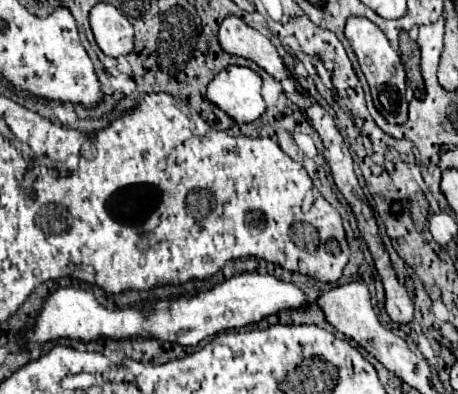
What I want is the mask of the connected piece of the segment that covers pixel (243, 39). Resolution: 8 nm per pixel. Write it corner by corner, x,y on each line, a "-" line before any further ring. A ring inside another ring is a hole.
238,16
224,18
220,24
218,42
224,52
254,60
260,68
264,68
270,76
274,76
282,84
284,94
294,104
306,104
306,96
298,90
296,80
288,74
276,46
264,34
250,28
242,18

